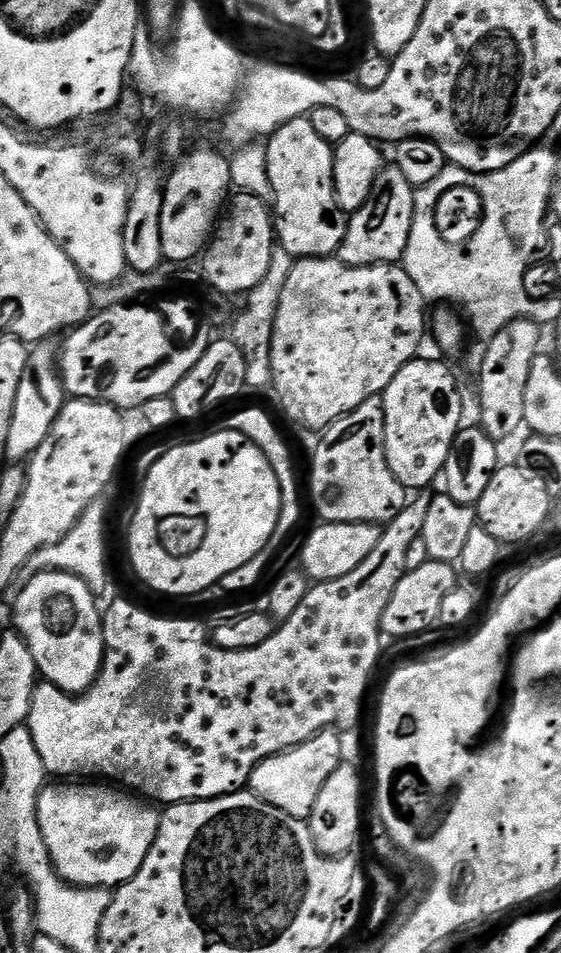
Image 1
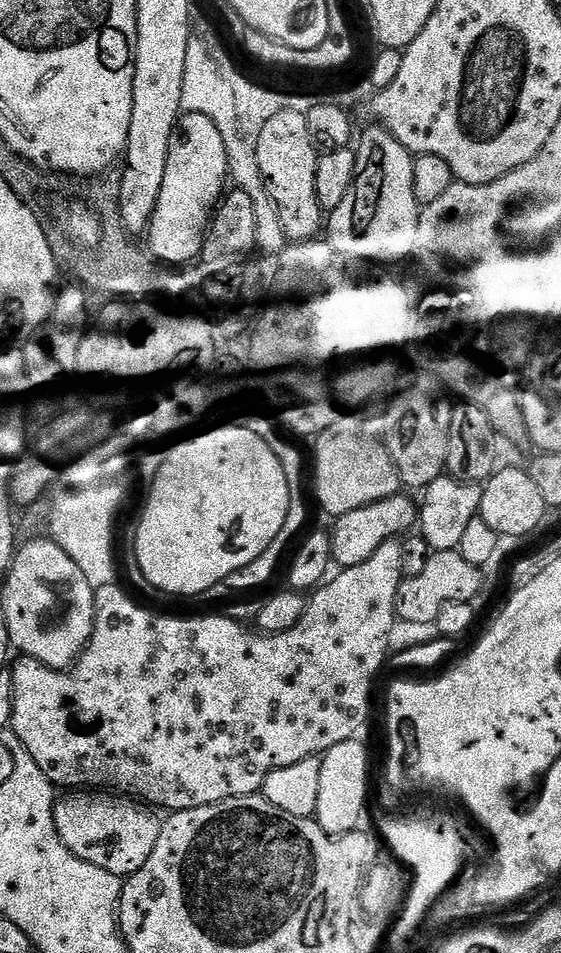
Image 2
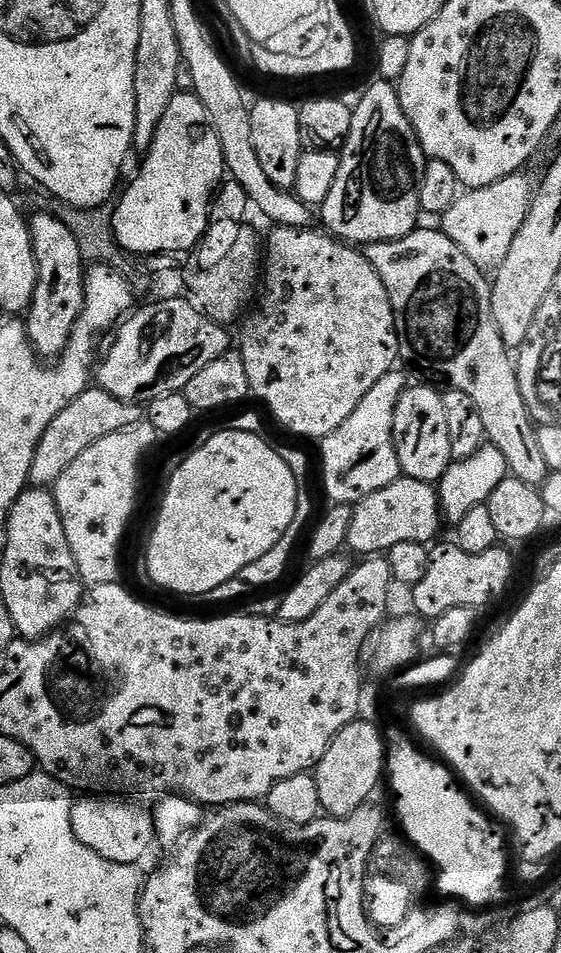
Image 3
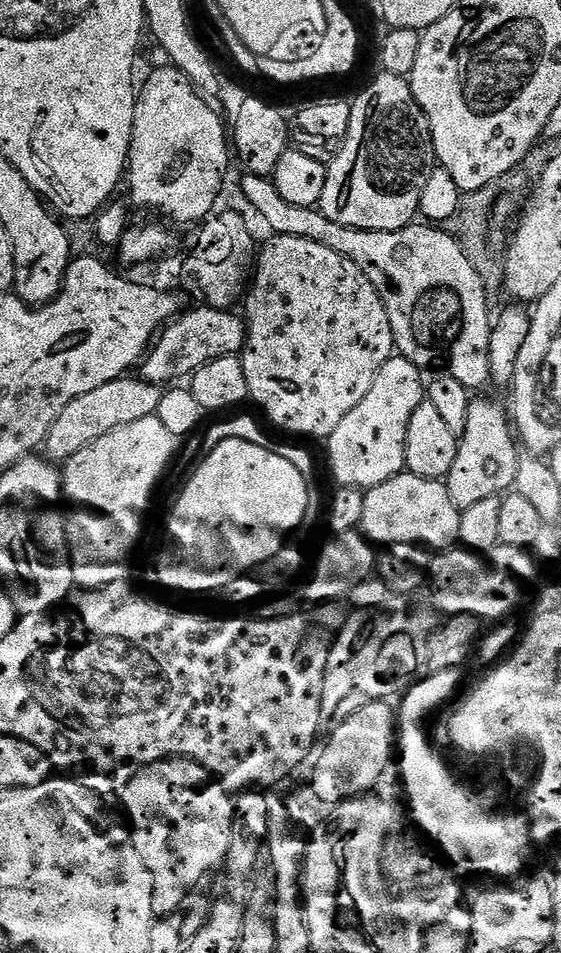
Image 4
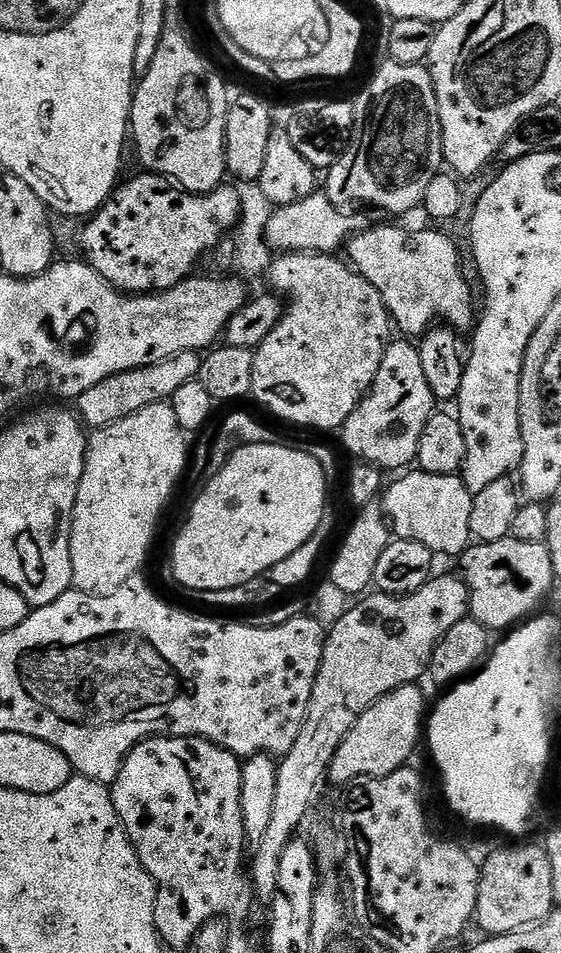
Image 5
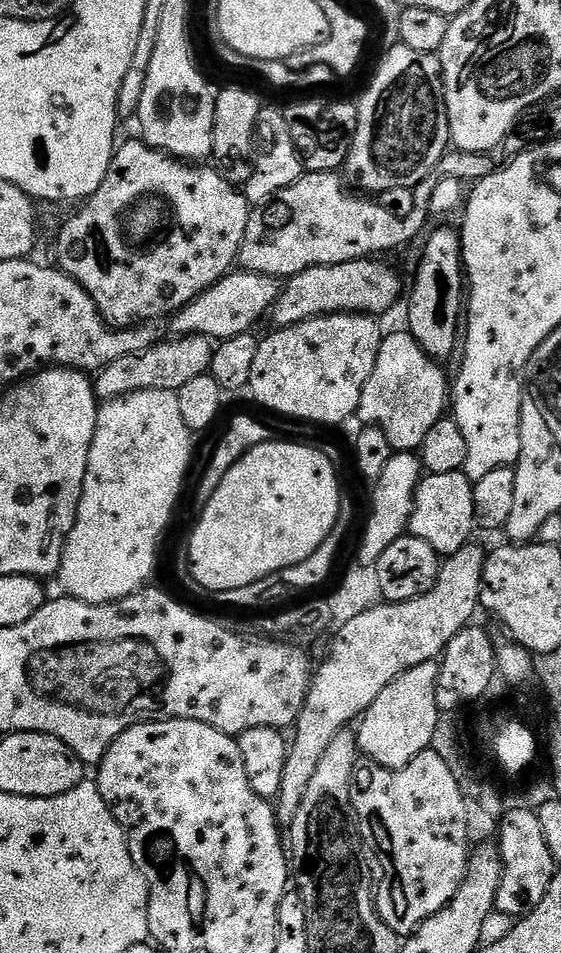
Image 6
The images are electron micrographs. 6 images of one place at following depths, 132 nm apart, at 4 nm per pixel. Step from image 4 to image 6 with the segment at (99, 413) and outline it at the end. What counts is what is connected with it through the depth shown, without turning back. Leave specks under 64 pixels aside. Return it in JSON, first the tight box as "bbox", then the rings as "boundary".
{"bbox":[94,336,214,401],"boundary":[[[176,336],[171,339],[161,339],[144,352],[126,354],[126,358],[118,358],[118,362],[110,362],[101,368],[94,376],[97,397],[101,401],[113,400],[127,392],[151,388],[179,392],[186,382],[205,375],[211,369],[214,344],[207,336]]]}

